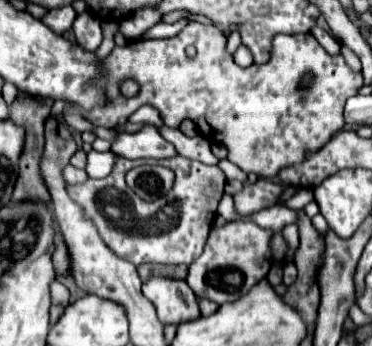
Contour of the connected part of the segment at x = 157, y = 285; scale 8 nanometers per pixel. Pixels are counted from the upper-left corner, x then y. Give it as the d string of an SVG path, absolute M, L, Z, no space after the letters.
M150 276L142 286L144 296L156 306L162 324L180 324L200 316L198 298L184 280Z

